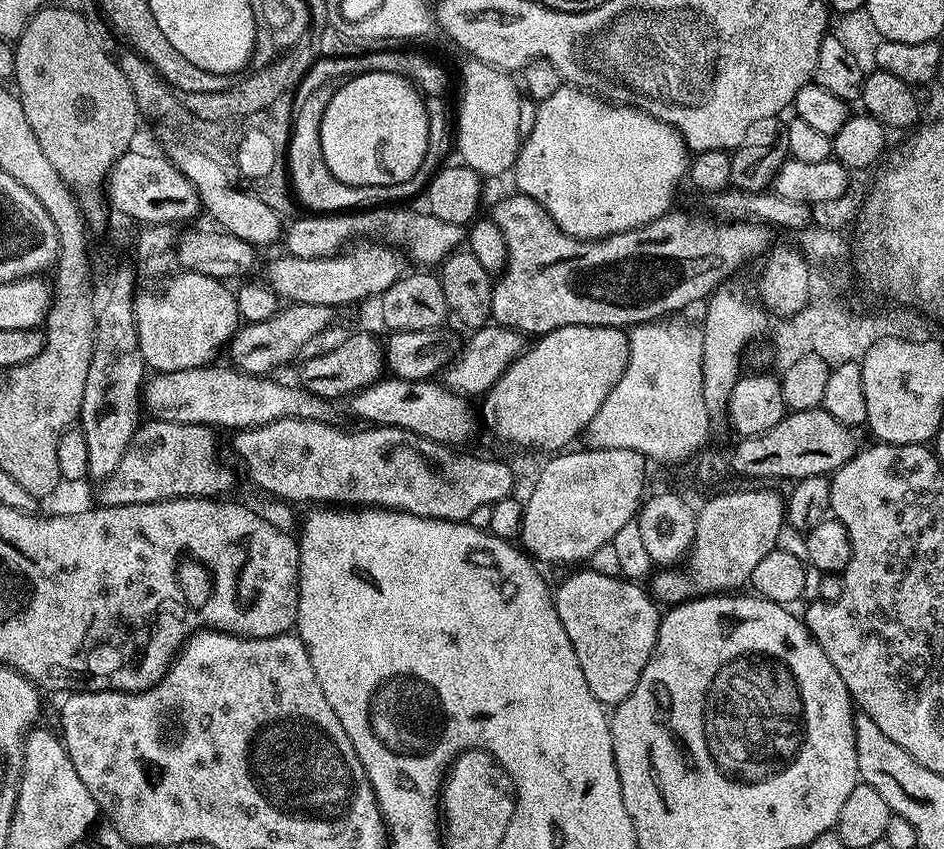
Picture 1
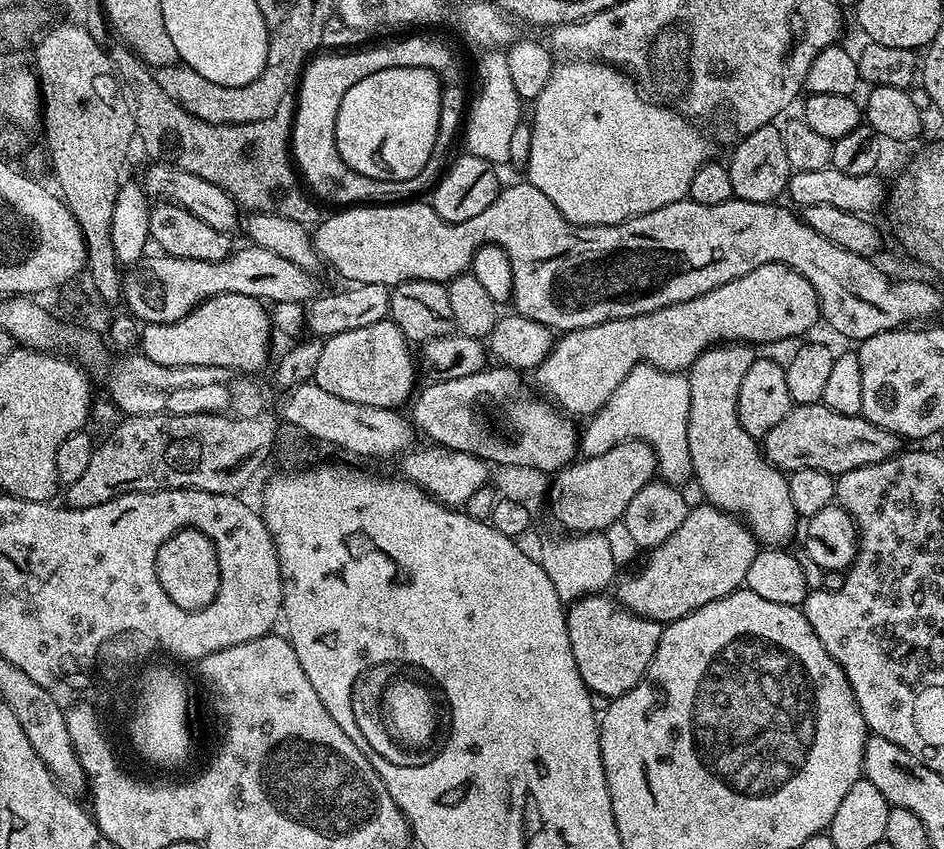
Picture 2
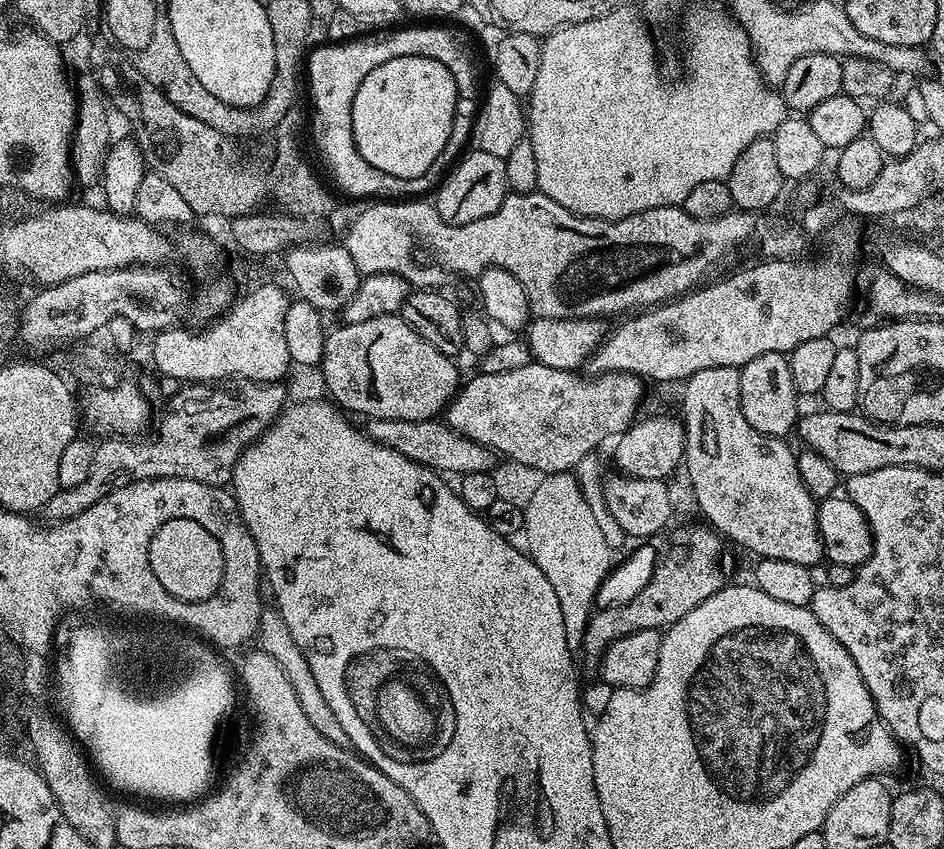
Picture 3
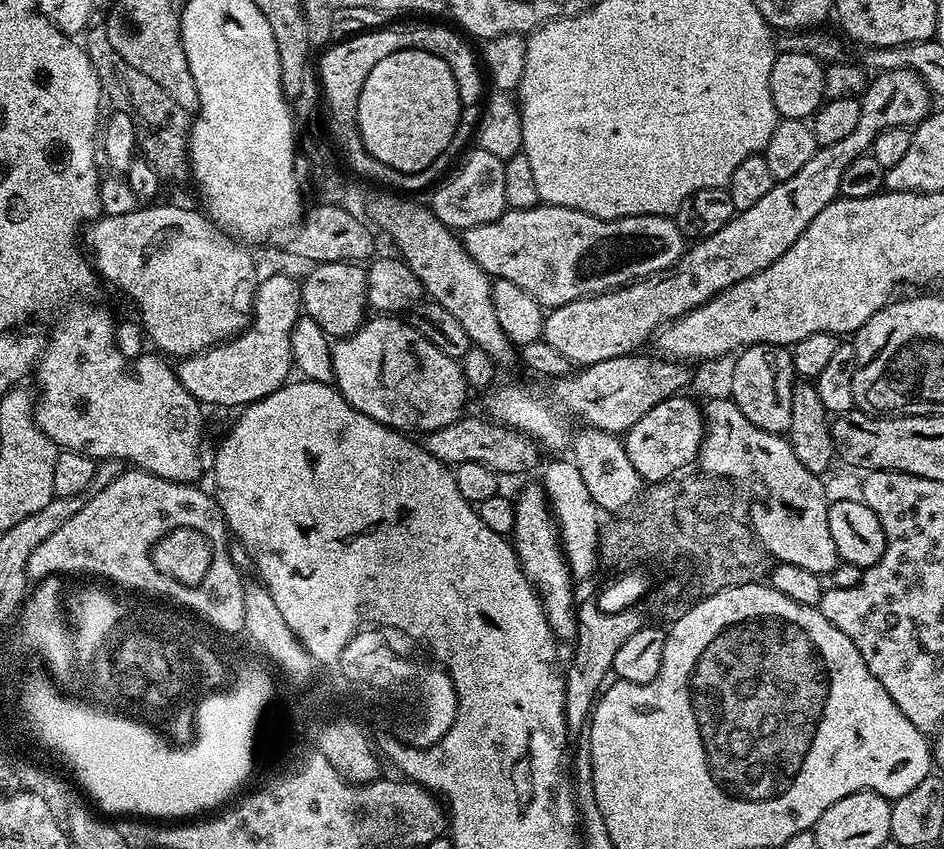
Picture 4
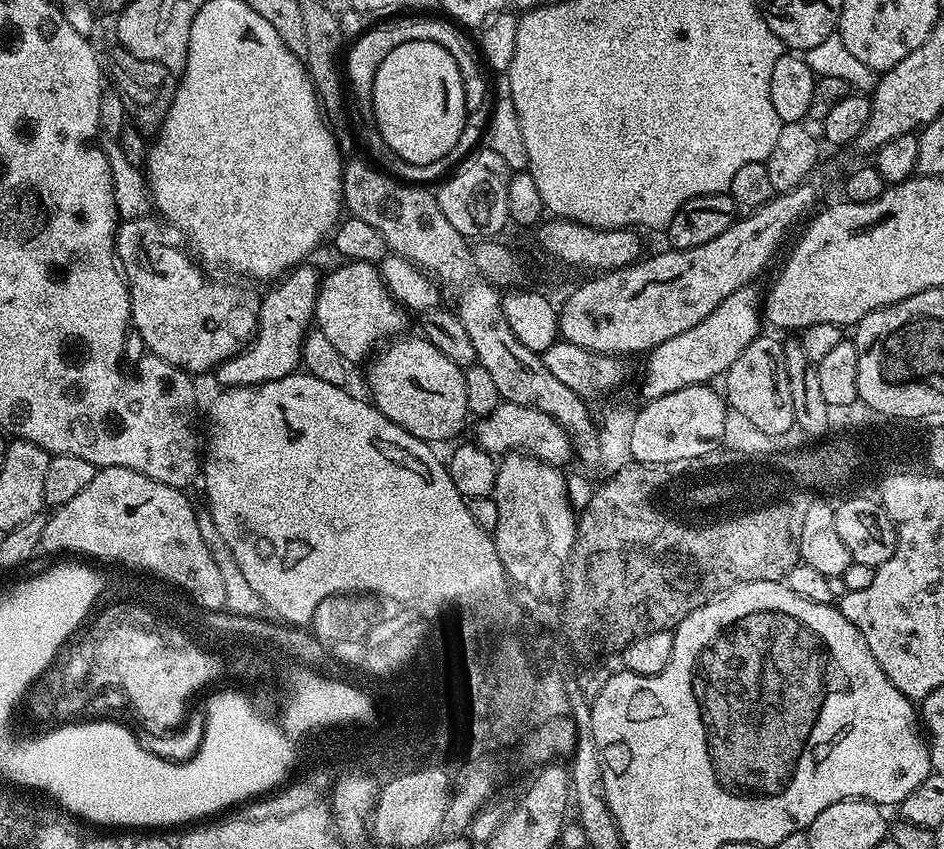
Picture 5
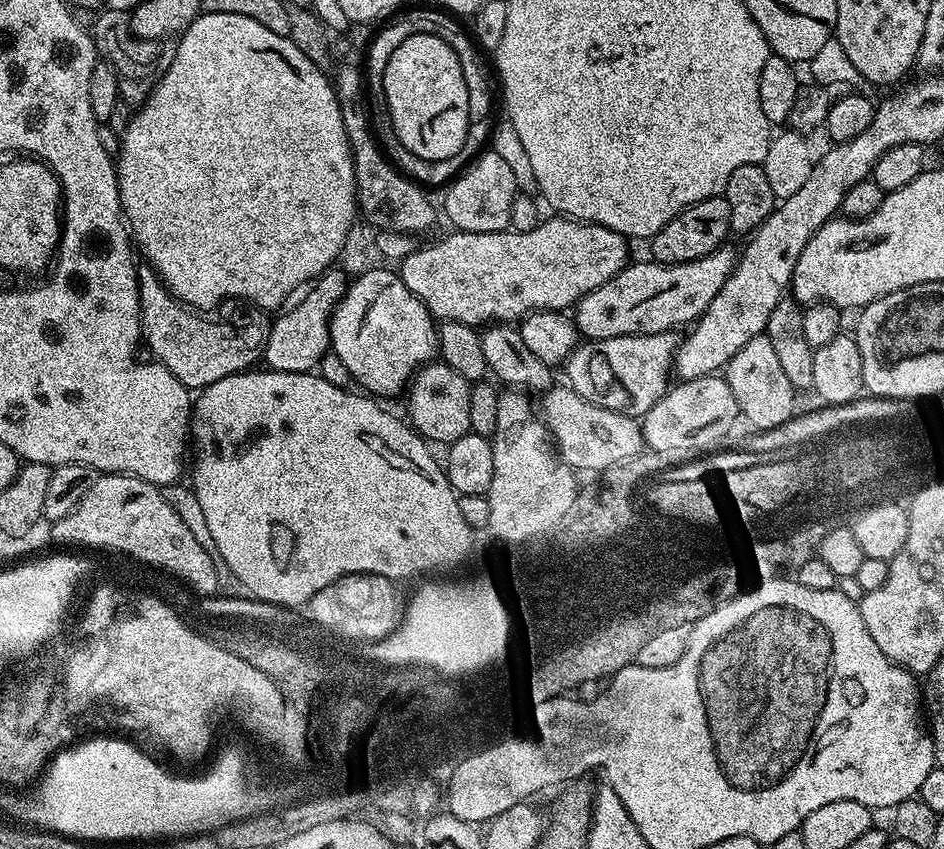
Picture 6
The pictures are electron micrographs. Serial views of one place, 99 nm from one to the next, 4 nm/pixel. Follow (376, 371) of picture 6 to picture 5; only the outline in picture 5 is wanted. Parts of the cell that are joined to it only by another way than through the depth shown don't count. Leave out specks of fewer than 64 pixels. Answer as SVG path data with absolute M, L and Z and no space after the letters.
M353 260L331 269L321 279L316 295L314 324L322 330L322 334L326 334L326 339L334 345L338 354L342 354L344 360L367 361L378 346L405 331L403 328L408 324L407 315L409 313L404 305L388 294L379 267L364 260Z

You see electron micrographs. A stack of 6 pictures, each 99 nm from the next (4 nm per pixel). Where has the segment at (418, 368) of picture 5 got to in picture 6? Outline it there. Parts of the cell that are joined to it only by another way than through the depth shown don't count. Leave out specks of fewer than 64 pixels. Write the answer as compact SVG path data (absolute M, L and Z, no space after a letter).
M443 362L424 365L406 389L411 427L433 445L447 446L472 431L470 426L470 390L472 384L462 374L450 370Z

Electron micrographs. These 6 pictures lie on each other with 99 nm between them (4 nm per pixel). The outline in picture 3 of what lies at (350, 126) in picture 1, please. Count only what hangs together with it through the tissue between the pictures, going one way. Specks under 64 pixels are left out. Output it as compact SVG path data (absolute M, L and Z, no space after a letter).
M407 56L382 62L378 70L366 74L366 82L354 94L352 134L358 154L382 174L406 179L415 176L446 146L457 99L450 70L442 62L434 62L434 58Z

